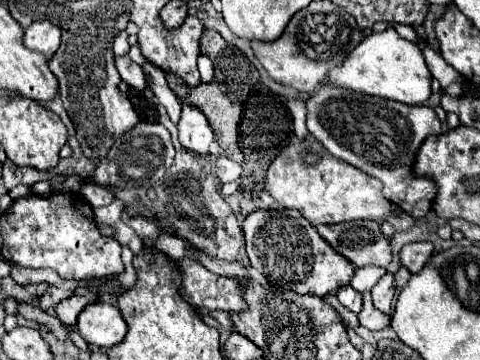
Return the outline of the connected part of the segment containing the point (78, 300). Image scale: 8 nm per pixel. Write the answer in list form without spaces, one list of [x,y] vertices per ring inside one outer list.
[[[78,289],[74,295],[70,295],[68,299],[60,301],[60,303],[56,305],[56,317],[58,317],[62,323],[74,327],[78,313],[80,313],[86,305],[90,305],[90,303],[94,303],[94,301],[96,301],[96,293],[86,291],[86,289]]]

